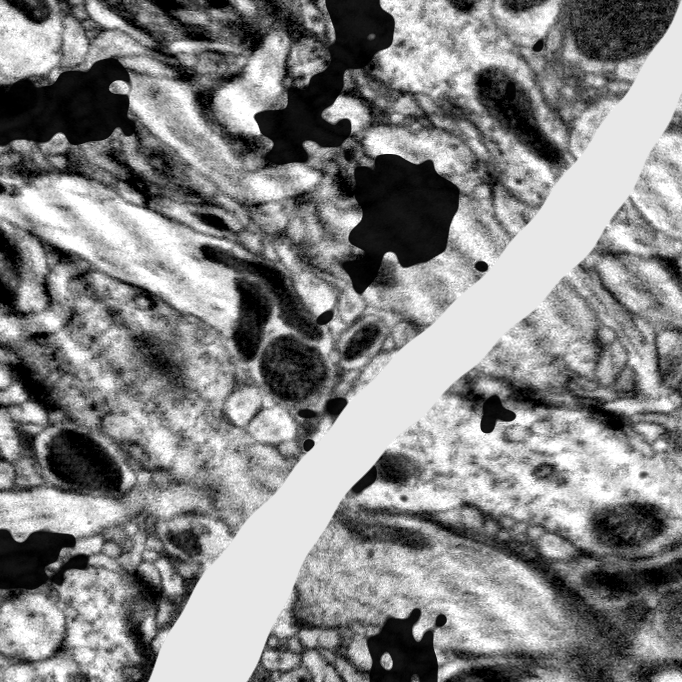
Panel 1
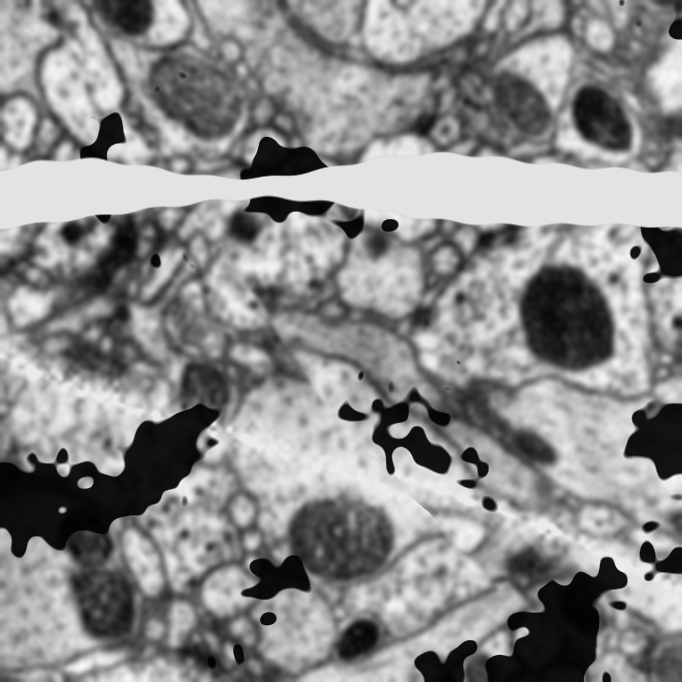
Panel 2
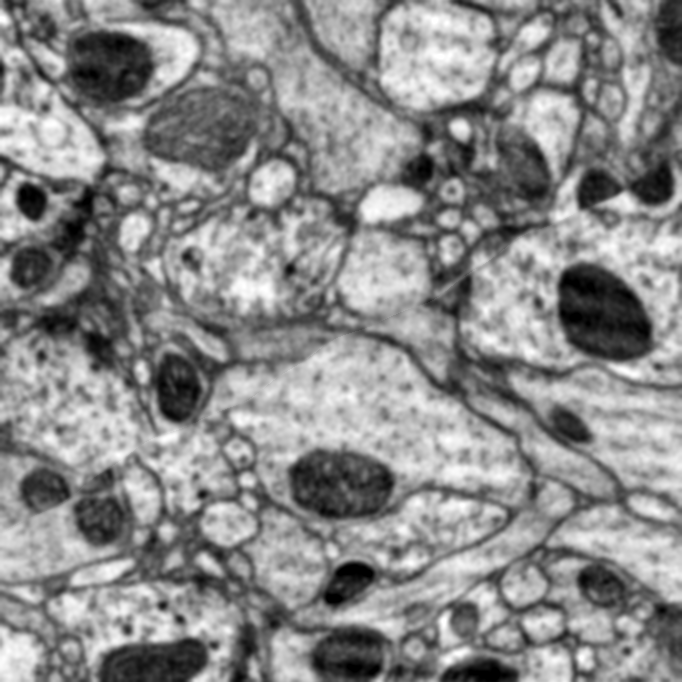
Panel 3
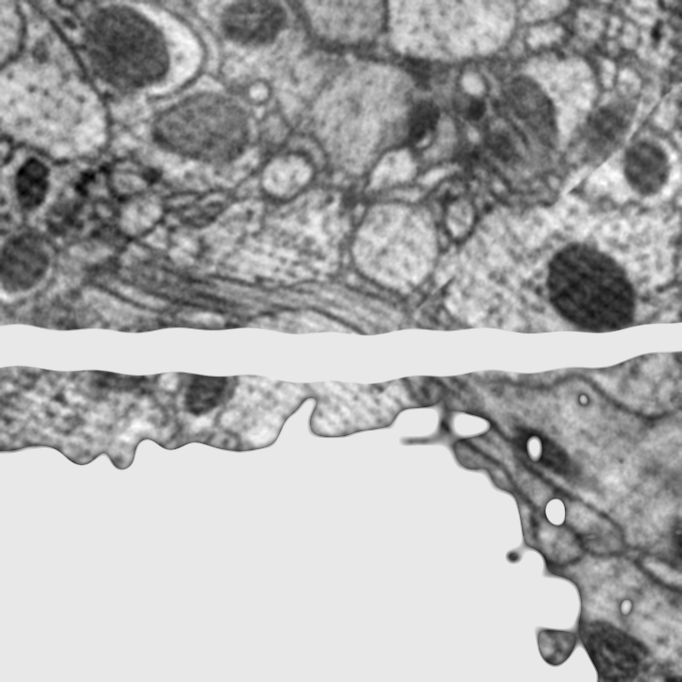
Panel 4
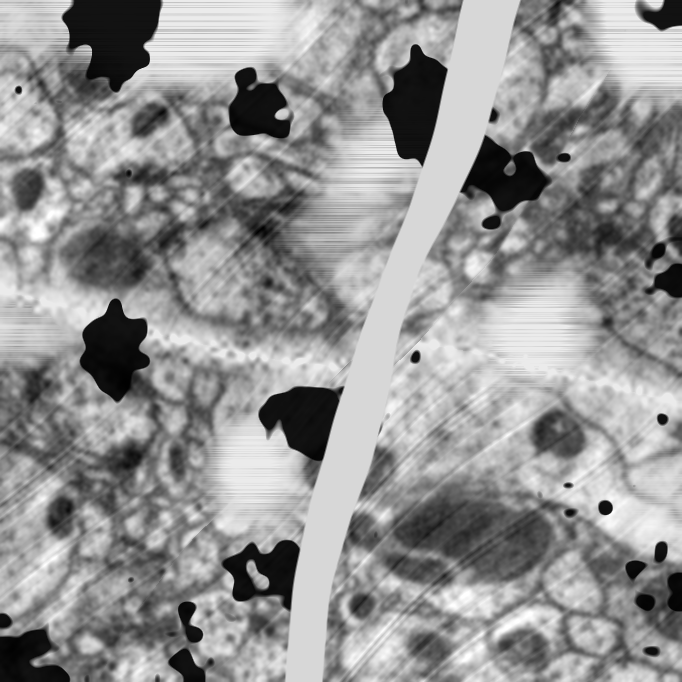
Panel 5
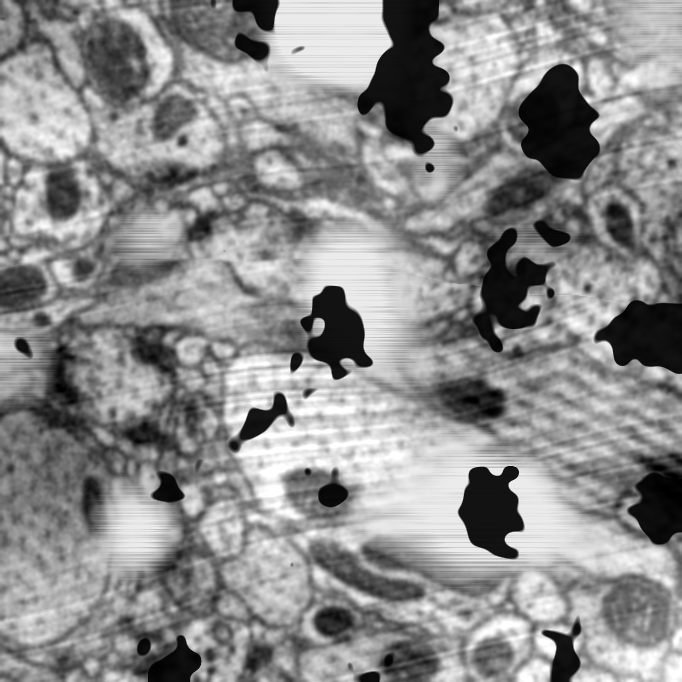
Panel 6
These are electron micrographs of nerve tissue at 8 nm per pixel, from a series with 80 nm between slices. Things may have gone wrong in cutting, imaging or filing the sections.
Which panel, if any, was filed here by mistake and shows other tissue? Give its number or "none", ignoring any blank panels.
1

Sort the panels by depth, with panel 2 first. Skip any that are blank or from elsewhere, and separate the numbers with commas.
2, 3, 4, 6, 5

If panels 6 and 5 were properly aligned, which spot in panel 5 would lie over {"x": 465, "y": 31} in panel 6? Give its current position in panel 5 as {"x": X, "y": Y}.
{"x": 432, "y": 24}

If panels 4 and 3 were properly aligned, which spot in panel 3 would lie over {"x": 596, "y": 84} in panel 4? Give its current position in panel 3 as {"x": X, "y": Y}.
{"x": 579, "y": 105}

